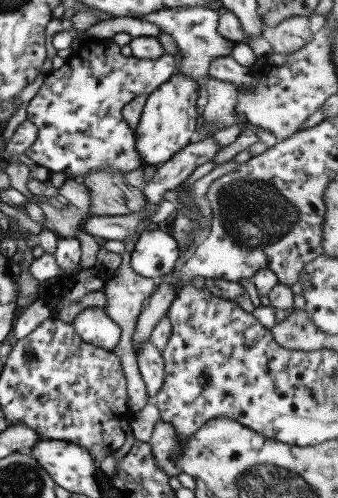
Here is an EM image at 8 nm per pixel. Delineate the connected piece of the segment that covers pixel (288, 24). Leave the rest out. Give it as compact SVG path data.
M292 16L273 26L272 51L289 54L300 49L311 38L310 25L306 16Z

